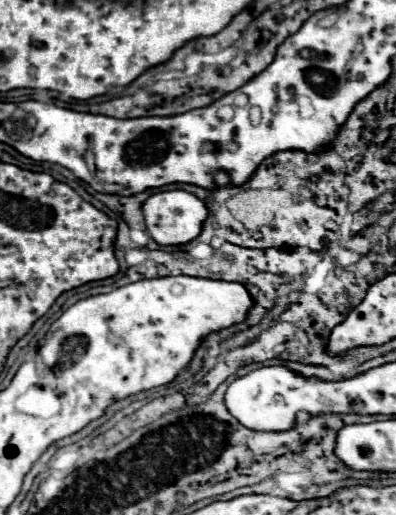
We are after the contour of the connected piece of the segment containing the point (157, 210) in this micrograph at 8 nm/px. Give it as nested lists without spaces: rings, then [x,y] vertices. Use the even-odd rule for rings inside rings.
[[[172,190],[172,192],[156,192],[146,198],[142,204],[142,214],[149,236],[160,246],[176,246],[186,244],[194,240],[202,232],[202,224],[208,216],[208,210],[200,198],[196,198],[190,192],[184,190]]]

